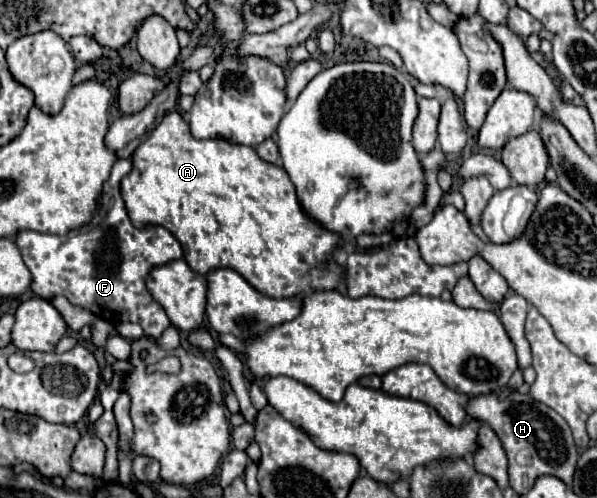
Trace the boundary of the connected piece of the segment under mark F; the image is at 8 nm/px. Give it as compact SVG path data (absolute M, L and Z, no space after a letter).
M118 159L104 183L98 215L84 227L66 235L46 235L36 231L22 231L16 235L16 245L26 267L32 273L32 291L44 299L64 295L70 303L88 309L96 317L118 325L124 321L138 323L148 337L160 337L170 319L166 311L152 299L146 288L150 269L182 257L178 239L160 225L136 229L126 213L120 181L132 171L130 159Z

